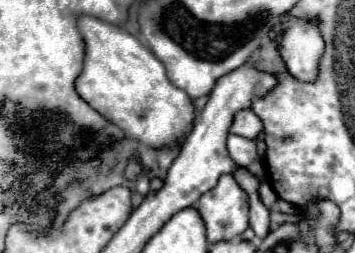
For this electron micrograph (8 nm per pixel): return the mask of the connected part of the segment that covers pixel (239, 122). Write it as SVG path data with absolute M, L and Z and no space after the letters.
M241 110L241 112L237 112L235 122L233 122L233 126L231 126L231 132L233 132L233 134L243 136L243 138L249 138L249 140L255 140L261 130L263 130L263 124L261 124L261 120L255 116L253 110Z

